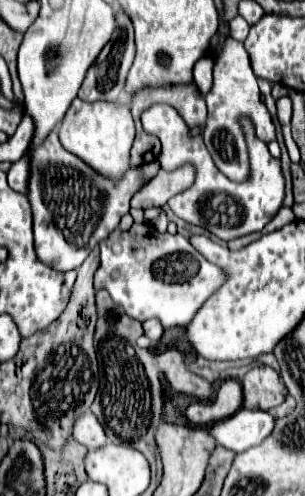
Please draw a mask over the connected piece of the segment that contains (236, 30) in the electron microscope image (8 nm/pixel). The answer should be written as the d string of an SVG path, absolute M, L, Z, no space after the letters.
M234 16L234 18L230 20L230 36L232 36L234 40L244 42L246 36L248 36L248 32L250 32L250 26L248 26L248 22L246 22L242 16Z

